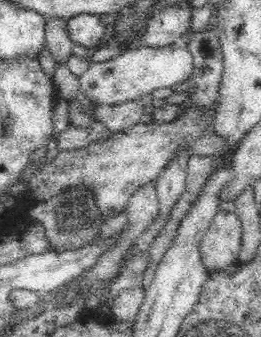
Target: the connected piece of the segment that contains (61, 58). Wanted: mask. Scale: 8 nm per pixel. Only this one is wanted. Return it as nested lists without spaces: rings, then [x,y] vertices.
[[[65,18],[46,19],[45,47],[51,53],[55,64],[66,64],[73,56],[73,43],[68,37]]]

